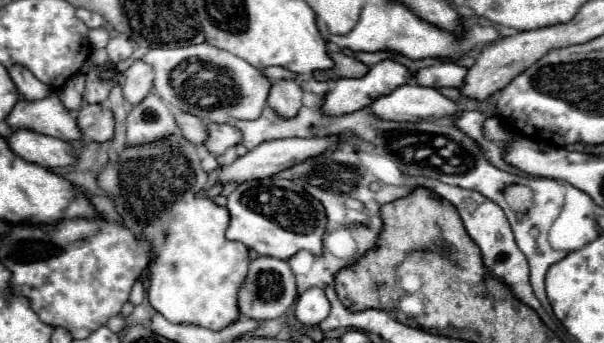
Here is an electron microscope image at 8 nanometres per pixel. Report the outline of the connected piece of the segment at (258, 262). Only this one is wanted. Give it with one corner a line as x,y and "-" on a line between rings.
259,256
255,260
251,260
249,264
249,272
247,278
239,290
239,312
247,318
255,318
255,320
271,320
271,318
279,318
281,314
285,314
297,300
297,284
295,284
295,274
291,272
289,264
285,260
279,258
271,258
271,256

